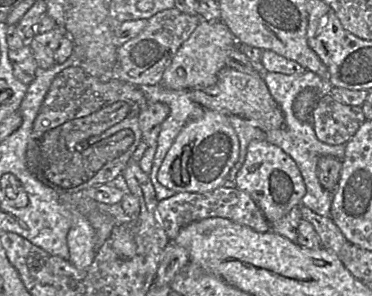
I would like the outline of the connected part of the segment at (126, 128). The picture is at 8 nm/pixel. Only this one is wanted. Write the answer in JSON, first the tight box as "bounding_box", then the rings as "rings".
{"bounding_box":[26,65,205,202],"rings":[[[78,65],[61,71],[50,85],[33,123],[26,151],[27,169],[43,184],[66,193],[77,193],[88,188],[108,184],[116,177],[122,176],[132,154],[141,143],[140,114],[155,102],[165,103],[170,108],[170,112],[161,125],[149,176],[158,202],[172,197],[176,193],[162,186],[157,180],[159,168],[180,131],[188,123],[201,117],[205,109],[191,100],[189,90],[171,90],[160,84],[155,86],[135,85],[120,80],[114,74],[96,77],[89,75]]]}

